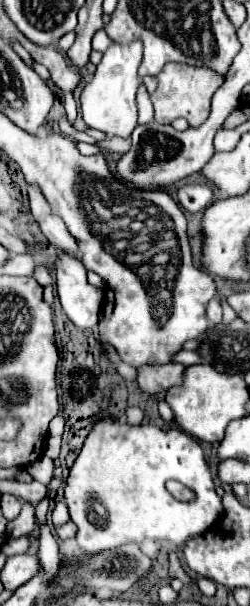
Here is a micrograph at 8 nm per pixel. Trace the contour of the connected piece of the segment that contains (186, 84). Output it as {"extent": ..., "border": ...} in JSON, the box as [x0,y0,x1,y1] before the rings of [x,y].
{"extent":[151,62,223,126],"border":[[[177,62],[165,64],[163,70],[157,74],[157,80],[159,80],[157,90],[151,94],[151,102],[155,108],[155,122],[171,124],[175,118],[185,118],[189,126],[199,126],[207,120],[207,114],[211,110],[211,96],[223,84],[223,78],[213,70]]]}

